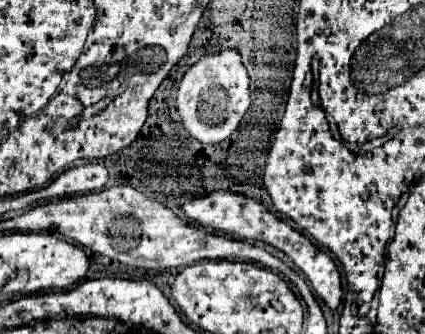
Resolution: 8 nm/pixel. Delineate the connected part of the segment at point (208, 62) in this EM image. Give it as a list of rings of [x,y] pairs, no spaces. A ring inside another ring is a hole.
[[[224,50],[214,56],[204,56],[200,62],[196,62],[182,78],[176,100],[178,112],[188,132],[204,144],[218,144],[226,140],[238,128],[250,106],[248,86],[250,78],[236,50]]]

